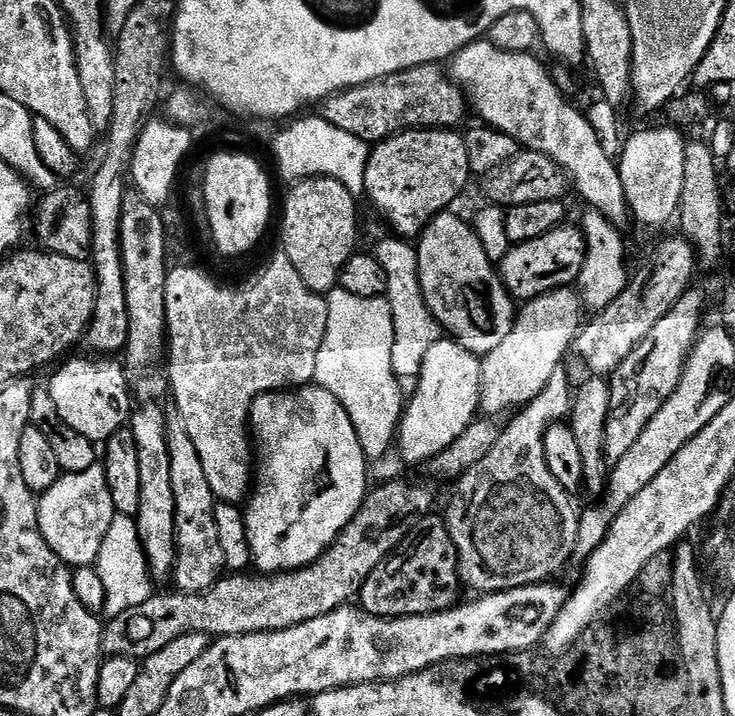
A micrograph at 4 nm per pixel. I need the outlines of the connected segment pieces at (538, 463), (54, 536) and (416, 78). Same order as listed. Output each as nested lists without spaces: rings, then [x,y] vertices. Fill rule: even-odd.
[[[558,370],[546,382],[539,394],[511,417],[512,421],[503,425],[498,442],[490,449],[490,454],[482,458],[470,470],[455,481],[456,493],[448,508],[446,523],[448,533],[456,547],[456,567],[461,585],[473,588],[476,594],[505,592],[511,588],[521,588],[527,584],[547,581],[567,560],[573,559],[572,551],[576,545],[576,535],[580,525],[578,508],[572,505],[569,489],[563,488],[550,474],[546,466],[544,435],[551,424],[569,419],[574,399],[573,385],[568,385],[564,370]]]
[[[97,462],[90,470],[82,470],[82,474],[73,472],[61,475],[50,490],[39,497],[40,533],[42,538],[62,558],[62,562],[73,569],[87,568],[95,565],[98,554],[102,550],[102,538],[106,538],[106,530],[110,530],[110,522],[118,515],[114,506],[114,498],[110,498],[110,486],[106,482],[103,463]]]
[[[439,63],[419,64],[353,88],[343,88],[333,96],[327,96],[319,105],[318,114],[330,126],[354,134],[369,146],[381,140],[413,128],[455,129],[464,120],[466,99],[461,87],[446,75]]]

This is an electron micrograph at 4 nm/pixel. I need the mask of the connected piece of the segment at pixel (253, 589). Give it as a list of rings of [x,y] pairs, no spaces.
[[[392,480],[389,484],[380,484],[371,489],[365,496],[358,514],[340,531],[340,538],[332,547],[322,553],[307,568],[297,568],[294,572],[279,574],[228,574],[216,581],[215,586],[206,592],[195,594],[175,594],[176,596],[160,596],[153,594],[142,606],[134,606],[122,614],[111,617],[103,625],[105,657],[130,656],[145,658],[158,654],[158,650],[169,646],[170,642],[184,635],[206,635],[209,638],[222,636],[245,636],[255,632],[277,632],[298,626],[302,622],[310,622],[314,618],[322,618],[322,614],[330,614],[334,610],[345,607],[360,595],[362,586],[370,574],[381,562],[391,554],[428,516],[433,515],[436,504],[436,492],[428,484],[407,484],[404,480]]]

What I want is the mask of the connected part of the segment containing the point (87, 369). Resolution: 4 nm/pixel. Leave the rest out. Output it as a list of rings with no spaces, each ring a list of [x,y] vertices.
[[[84,356],[77,360],[65,359],[59,365],[61,368],[53,374],[52,381],[47,381],[46,387],[58,405],[62,422],[66,422],[70,430],[78,430],[78,434],[93,442],[107,442],[116,431],[129,423],[134,396],[130,386],[128,390],[129,373],[119,359],[92,359],[96,360],[87,360]]]

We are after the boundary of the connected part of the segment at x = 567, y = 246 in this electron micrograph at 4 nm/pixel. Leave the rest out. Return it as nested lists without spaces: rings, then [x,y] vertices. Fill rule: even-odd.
[[[568,227],[555,228],[542,234],[542,238],[514,244],[508,249],[504,259],[498,264],[498,275],[513,301],[527,302],[538,298],[544,292],[567,288],[579,281],[586,251],[584,234],[579,227]]]

